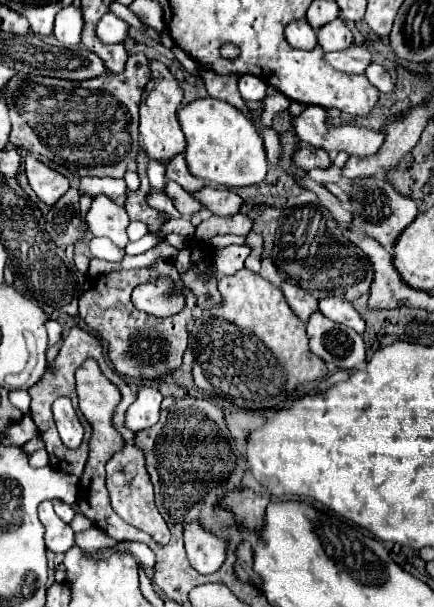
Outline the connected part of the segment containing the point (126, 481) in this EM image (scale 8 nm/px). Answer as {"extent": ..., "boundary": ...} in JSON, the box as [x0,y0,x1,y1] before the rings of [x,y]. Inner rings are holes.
{"extent":[107,384,171,544],"boundary":[[[127,384],[121,390],[121,404],[115,408],[115,414],[113,414],[113,426],[122,435],[123,440],[125,440],[125,446],[123,446],[123,450],[115,452],[113,458],[107,462],[107,488],[109,488],[109,494],[111,494],[111,506],[113,506],[113,510],[115,510],[115,514],[119,518],[123,518],[131,526],[135,526],[135,528],[151,534],[155,538],[155,542],[167,544],[171,532],[169,532],[163,516],[159,514],[159,510],[155,506],[155,500],[153,500],[153,484],[151,484],[149,474],[145,470],[145,456],[135,446],[135,434],[125,427],[125,414],[127,408],[133,404],[135,396],[137,396],[137,388]]]}

